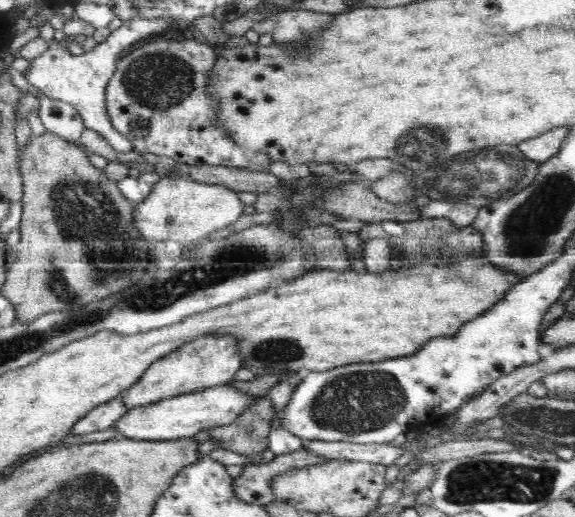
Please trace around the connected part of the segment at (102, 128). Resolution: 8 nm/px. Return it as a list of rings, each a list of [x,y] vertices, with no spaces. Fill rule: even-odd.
[[[170,17],[131,18],[123,21],[122,25],[113,30],[104,42],[98,43],[93,49],[78,56],[70,53],[67,41],[58,42],[53,39],[49,42],[46,52],[30,60],[30,67],[24,75],[28,82],[44,95],[71,104],[82,117],[85,128],[98,133],[116,152],[128,152],[134,149],[132,143],[113,128],[107,113],[105,92],[109,80],[114,74],[119,58],[126,56],[143,41],[159,36],[173,25],[174,21]]]

